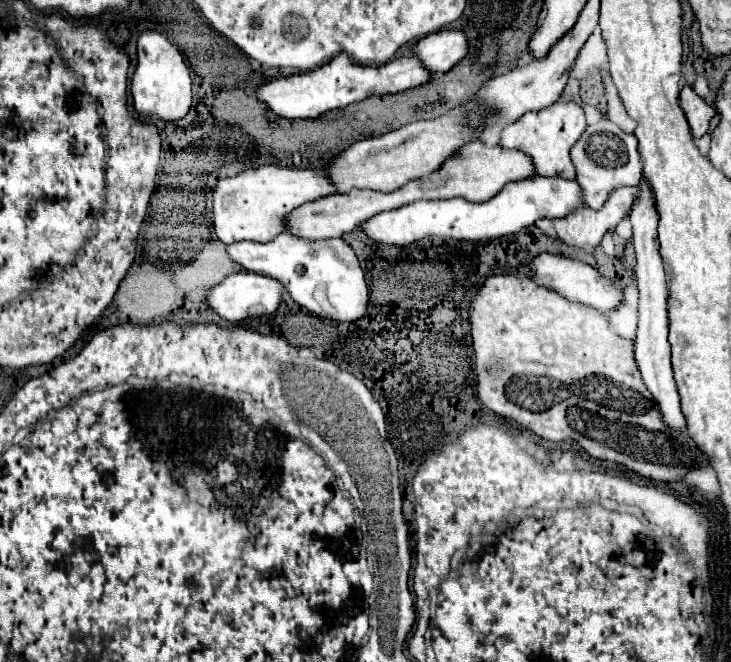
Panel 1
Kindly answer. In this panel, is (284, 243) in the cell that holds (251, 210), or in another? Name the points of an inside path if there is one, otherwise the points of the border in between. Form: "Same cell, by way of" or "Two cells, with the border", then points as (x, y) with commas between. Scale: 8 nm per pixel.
Two cells, with the border (226, 245), (235, 244), (239, 241), (264, 243), (272, 240), (278, 234), (286, 232)

